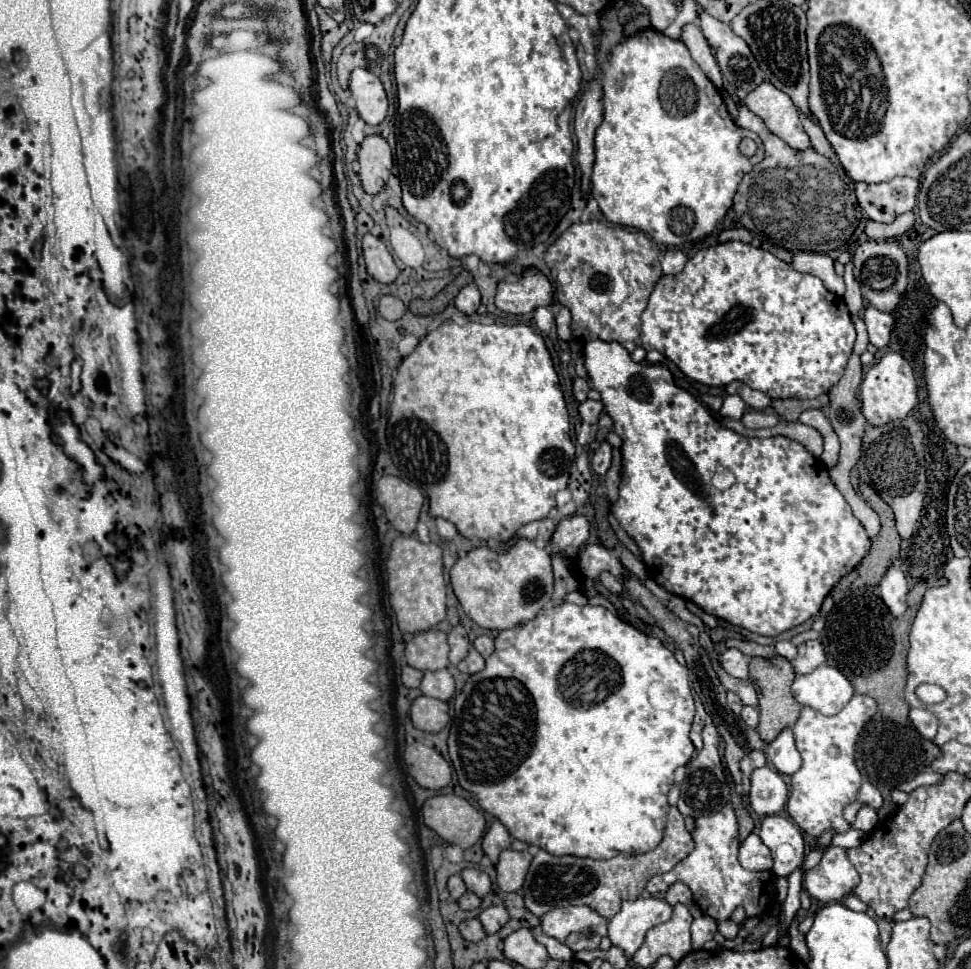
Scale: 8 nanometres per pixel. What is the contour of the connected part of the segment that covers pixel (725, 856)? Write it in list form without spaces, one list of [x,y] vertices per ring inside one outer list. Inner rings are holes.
[[[725,805],[717,815],[711,817],[699,817],[697,829],[693,831],[695,849],[677,863],[669,873],[657,875],[647,883],[647,891],[651,895],[665,893],[673,883],[685,883],[695,903],[701,907],[703,915],[711,917],[713,921],[725,921],[731,917],[735,907],[743,907],[749,917],[759,917],[767,911],[771,901],[775,899],[775,875],[769,871],[747,871],[741,867],[737,855],[735,855],[735,813],[731,805]]]

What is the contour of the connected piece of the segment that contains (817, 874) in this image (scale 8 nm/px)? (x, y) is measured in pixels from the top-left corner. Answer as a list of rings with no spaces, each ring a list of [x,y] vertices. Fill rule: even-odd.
[[[829,847],[825,857],[811,871],[805,873],[807,893],[821,903],[841,901],[859,883],[859,875],[847,859],[847,849]]]

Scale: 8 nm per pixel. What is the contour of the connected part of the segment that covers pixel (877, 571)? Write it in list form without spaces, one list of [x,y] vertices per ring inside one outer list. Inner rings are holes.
[[[861,485],[859,491],[865,497],[865,501],[875,509],[875,513],[879,513],[879,517],[881,517],[881,531],[877,537],[871,539],[873,541],[871,551],[857,565],[859,577],[865,581],[865,585],[875,587],[875,585],[879,585],[881,577],[891,567],[891,561],[895,561],[899,557],[901,537],[895,529],[893,511],[889,509],[889,505],[869,485]]]

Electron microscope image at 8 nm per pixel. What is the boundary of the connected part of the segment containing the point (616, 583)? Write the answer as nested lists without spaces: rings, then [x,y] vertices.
[[[603,571],[599,579],[601,579],[601,583],[603,583],[611,593],[615,593],[615,595],[619,595],[619,593],[623,591],[623,583],[621,583],[621,579],[613,577],[609,571]]]

